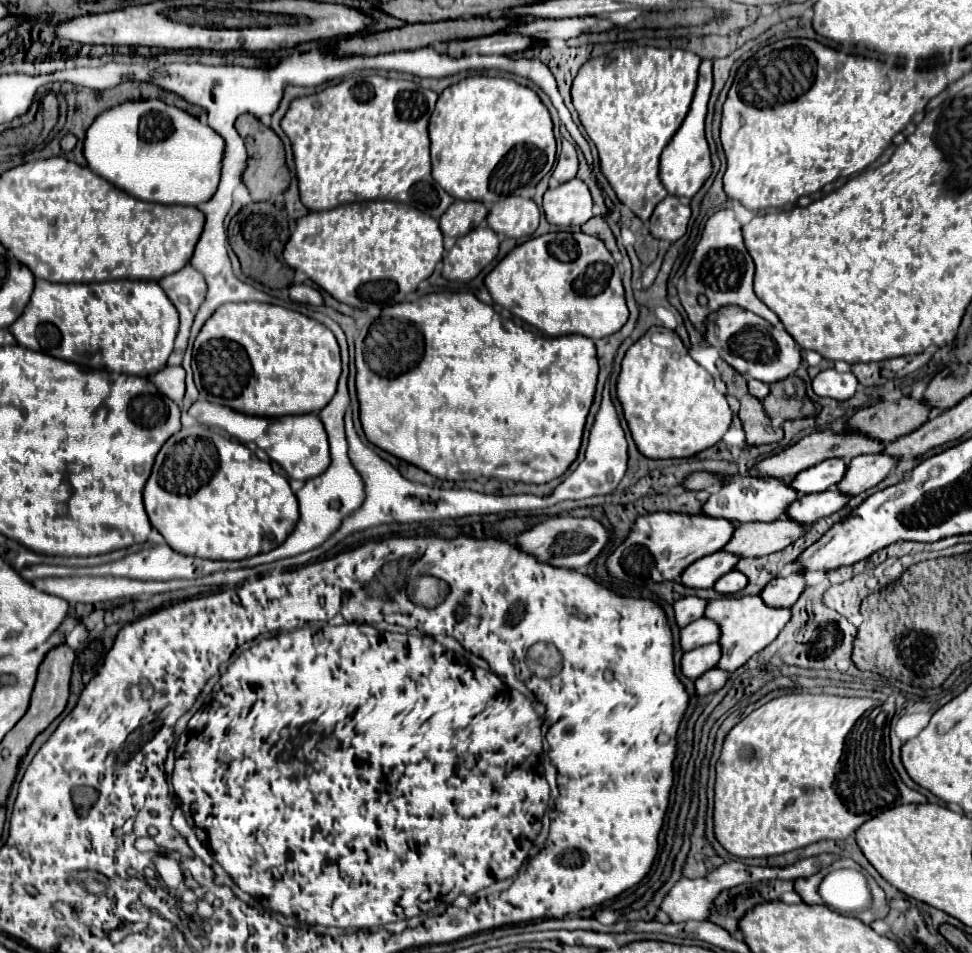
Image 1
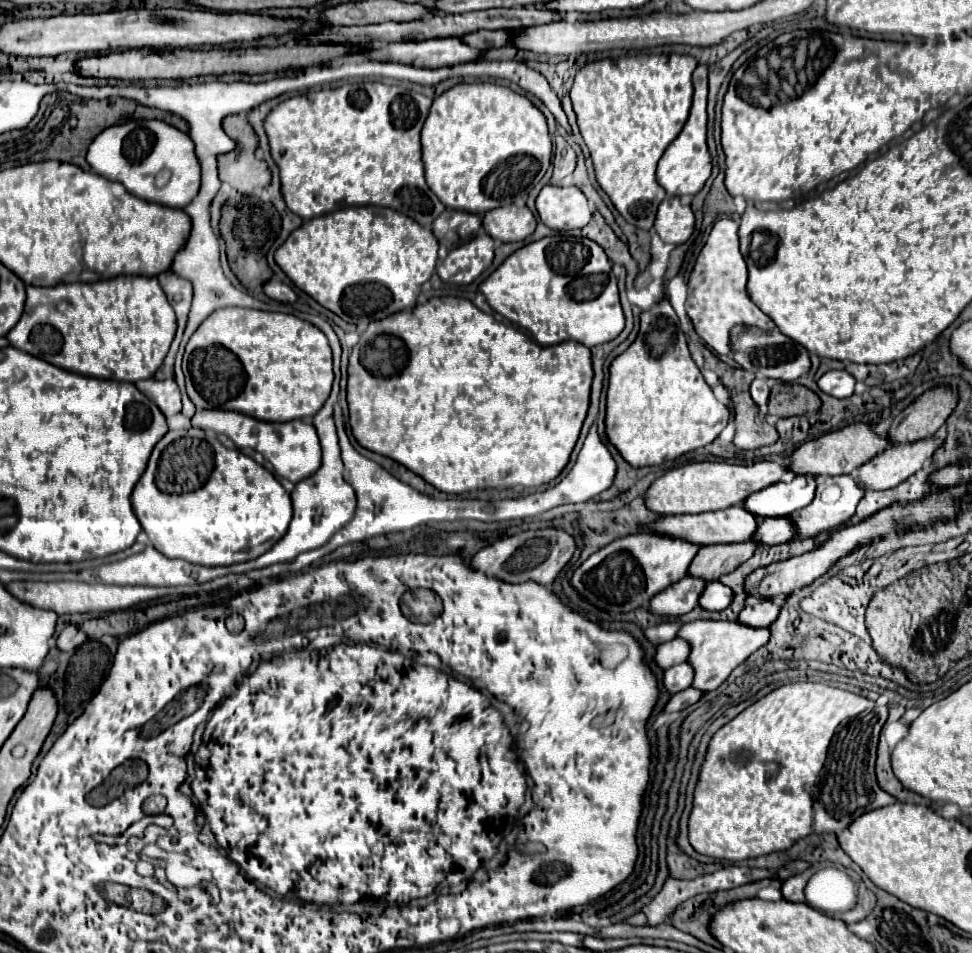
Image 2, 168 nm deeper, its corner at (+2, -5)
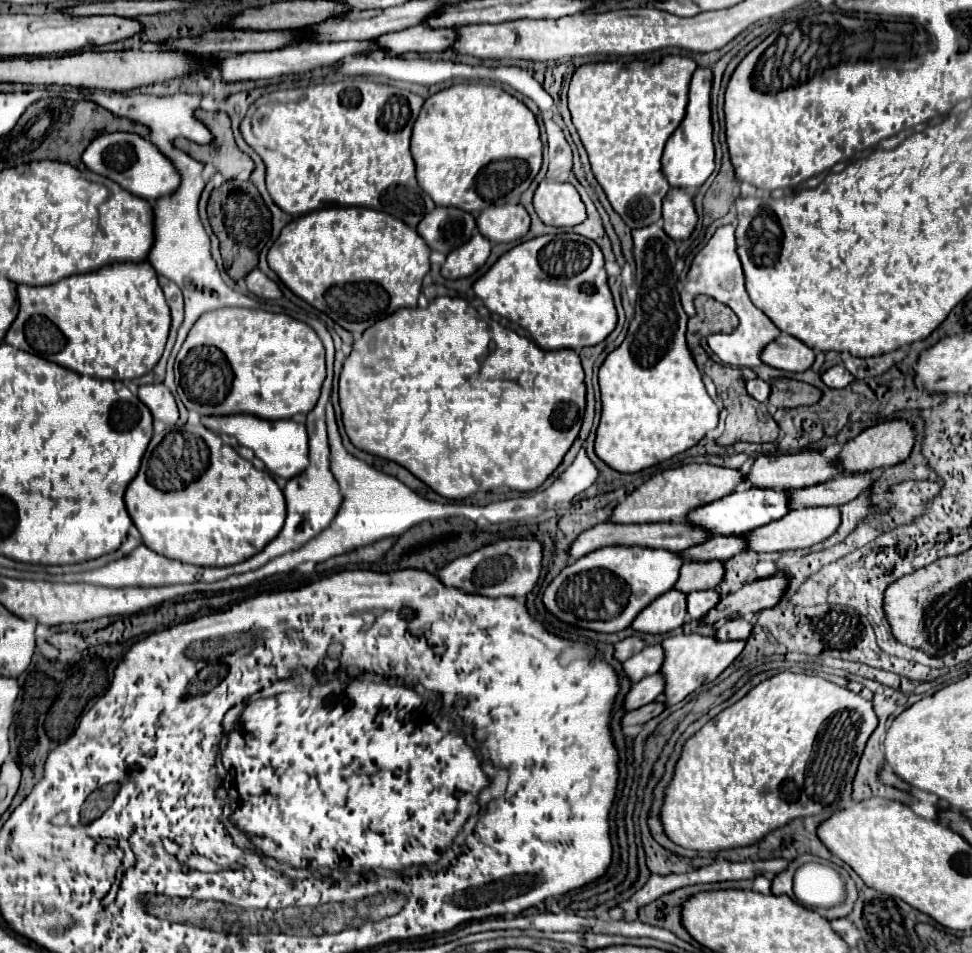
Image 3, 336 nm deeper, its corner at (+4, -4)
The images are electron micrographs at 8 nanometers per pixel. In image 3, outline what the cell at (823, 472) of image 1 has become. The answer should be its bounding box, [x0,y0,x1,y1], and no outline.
[686,487,790,535]

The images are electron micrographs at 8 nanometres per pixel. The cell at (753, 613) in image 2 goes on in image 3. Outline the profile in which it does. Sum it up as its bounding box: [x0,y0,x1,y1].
[718,619,752,639]

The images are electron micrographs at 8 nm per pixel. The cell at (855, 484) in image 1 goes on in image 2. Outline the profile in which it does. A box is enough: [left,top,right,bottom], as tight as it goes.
[792,474,864,540]

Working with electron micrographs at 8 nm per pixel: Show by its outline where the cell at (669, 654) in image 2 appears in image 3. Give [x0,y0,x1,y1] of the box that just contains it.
[624,645,664,681]

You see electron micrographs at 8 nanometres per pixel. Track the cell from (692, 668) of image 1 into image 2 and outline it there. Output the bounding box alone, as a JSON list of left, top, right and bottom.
[664,662,694,694]

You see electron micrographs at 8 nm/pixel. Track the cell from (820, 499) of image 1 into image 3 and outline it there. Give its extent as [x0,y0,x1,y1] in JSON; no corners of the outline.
[684,535,748,561]

